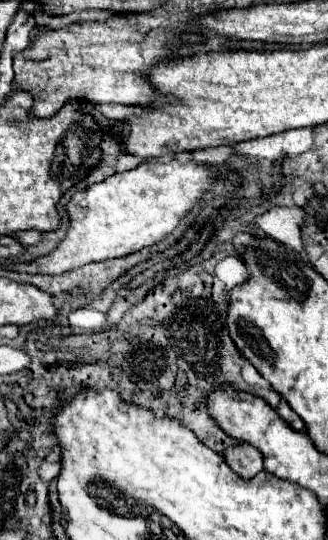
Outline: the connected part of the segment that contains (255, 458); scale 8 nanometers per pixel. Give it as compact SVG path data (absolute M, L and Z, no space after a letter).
M240 443L236 447L226 449L224 451L224 459L244 479L252 479L254 475L264 471L262 453L256 447L248 445L248 443Z

